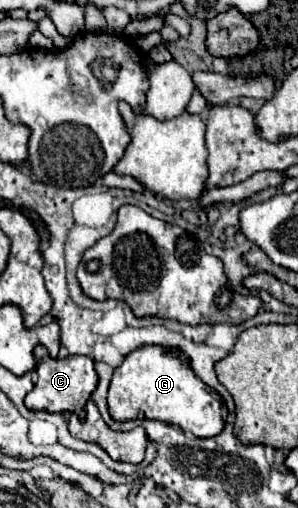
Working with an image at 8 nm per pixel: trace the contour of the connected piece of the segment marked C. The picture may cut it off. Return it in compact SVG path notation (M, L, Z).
M68 356L68 358L46 358L38 364L38 382L32 392L26 394L26 408L32 412L76 412L80 410L90 394L96 390L98 376L94 370L94 360L88 356Z

